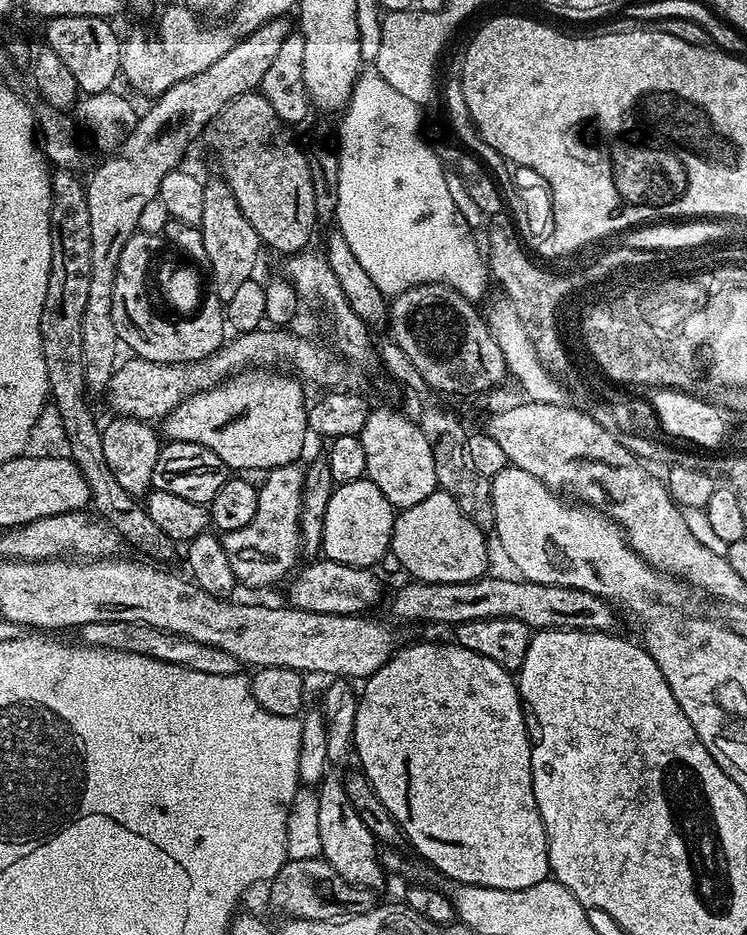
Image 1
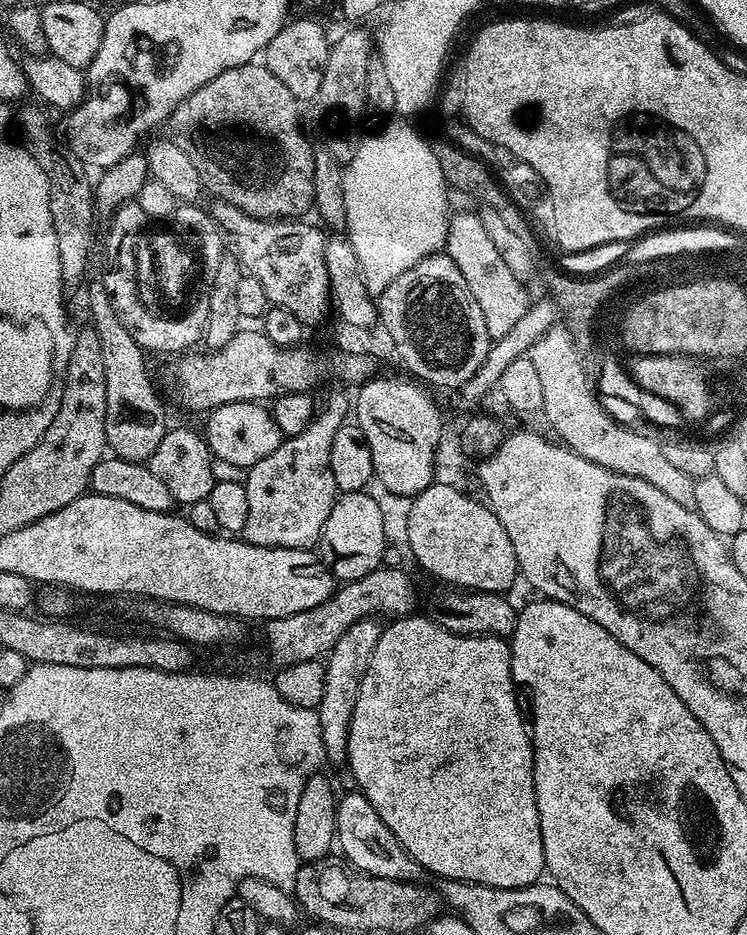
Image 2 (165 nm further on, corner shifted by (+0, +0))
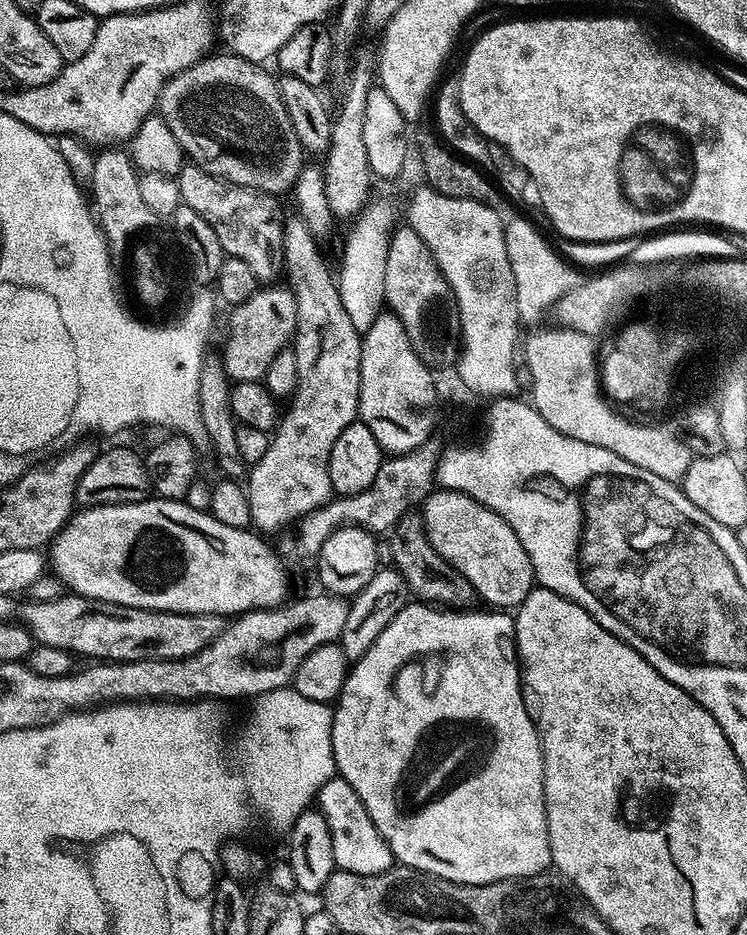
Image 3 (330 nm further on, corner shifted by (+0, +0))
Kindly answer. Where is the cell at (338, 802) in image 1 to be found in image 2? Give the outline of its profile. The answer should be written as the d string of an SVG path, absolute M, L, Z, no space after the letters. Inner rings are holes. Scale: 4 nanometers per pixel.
M379 619L359 620L350 626L350 630L346 630L346 634L342 634L342 638L338 638L338 642L334 642L324 660L326 691L322 694L322 702L316 713L322 726L324 754L329 765L343 765L347 761L350 722L354 718L354 706L358 706L358 690L362 690L362 678L366 678L366 666L370 666L370 658L374 654L374 646L378 646L381 631Z

